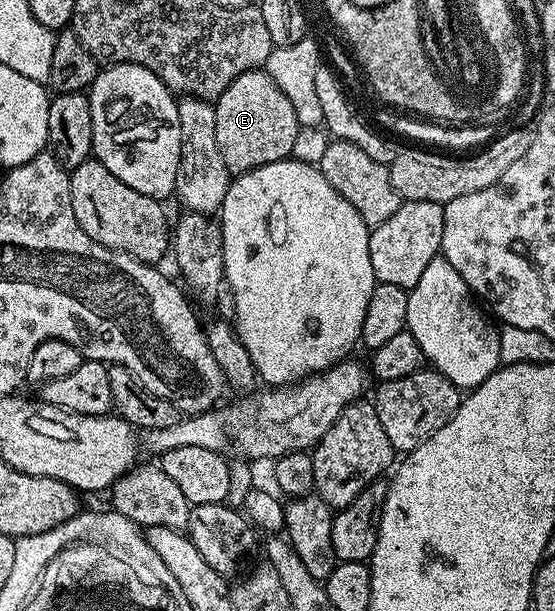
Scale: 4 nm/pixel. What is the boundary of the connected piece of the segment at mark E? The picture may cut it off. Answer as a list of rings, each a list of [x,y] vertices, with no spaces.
[[[264,69],[243,72],[231,80],[223,96],[215,100],[215,140],[219,143],[223,164],[227,164],[230,175],[246,174],[255,168],[263,168],[263,164],[275,164],[290,157],[295,148],[295,136],[300,130],[301,125],[295,116],[295,108],[291,108],[291,100],[279,92],[279,86]]]

